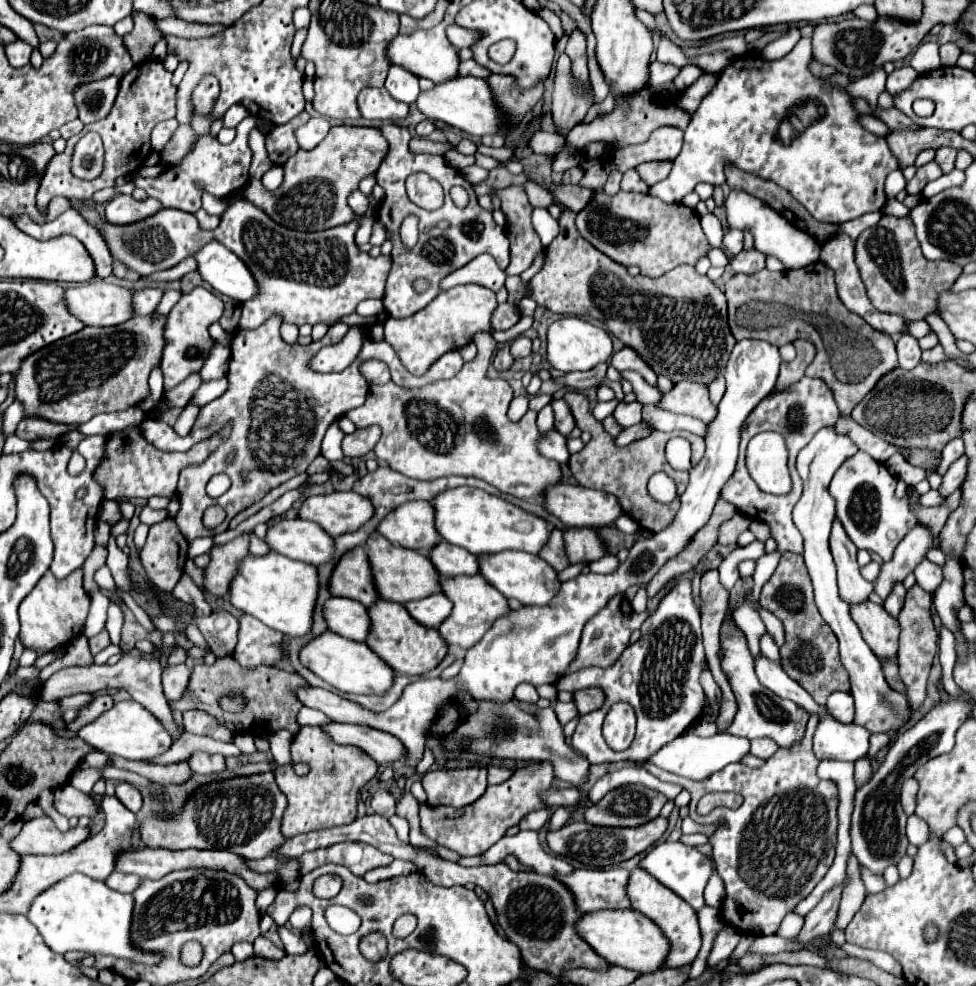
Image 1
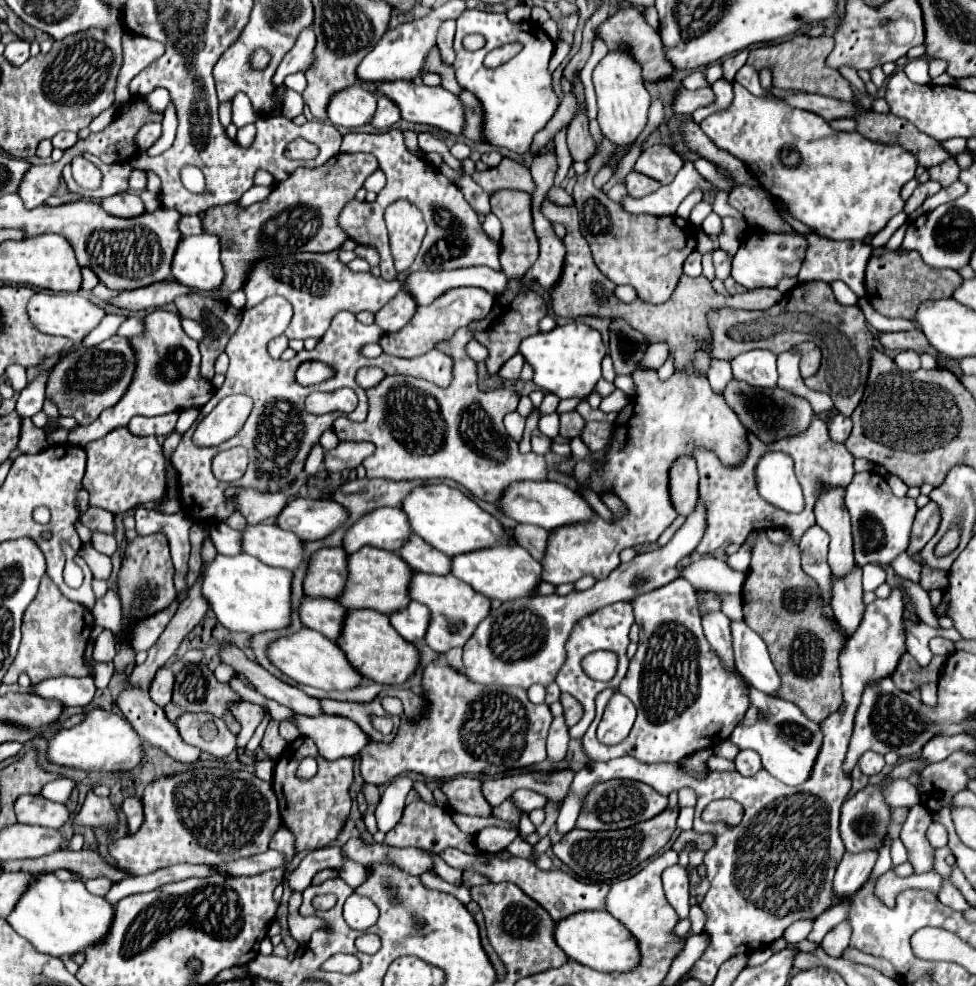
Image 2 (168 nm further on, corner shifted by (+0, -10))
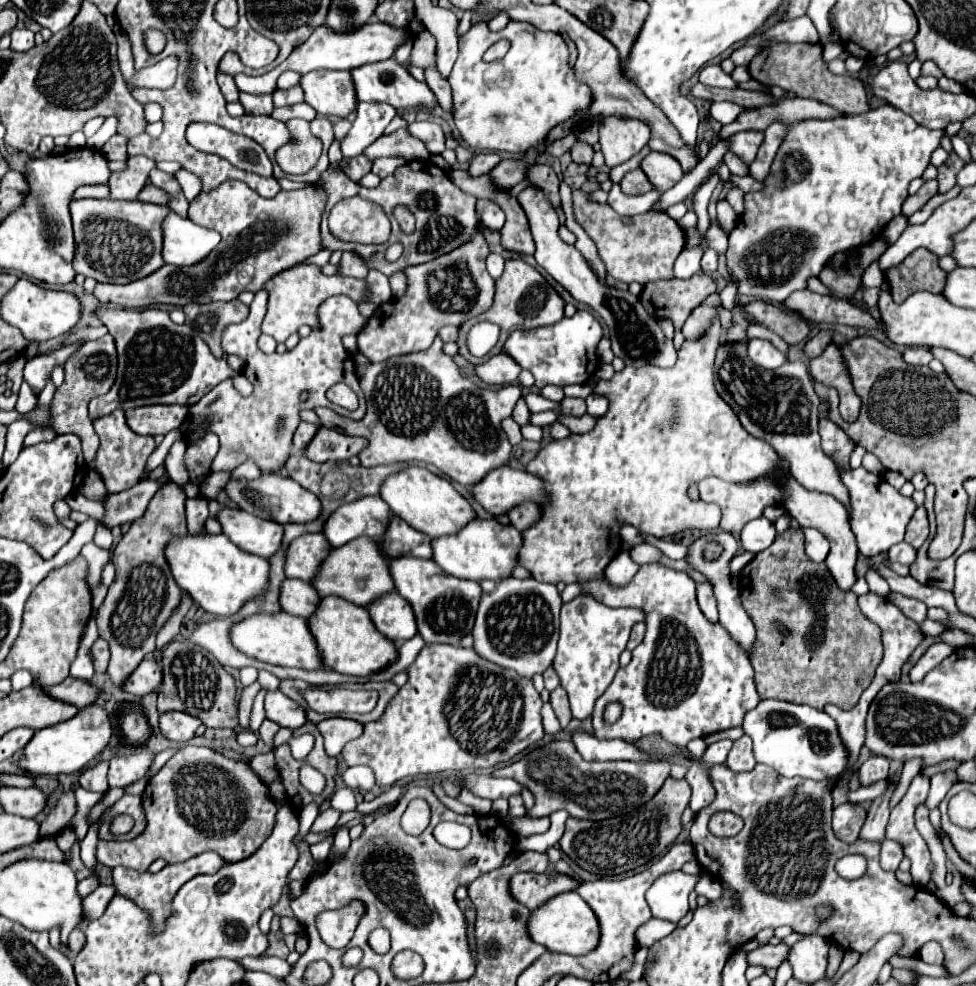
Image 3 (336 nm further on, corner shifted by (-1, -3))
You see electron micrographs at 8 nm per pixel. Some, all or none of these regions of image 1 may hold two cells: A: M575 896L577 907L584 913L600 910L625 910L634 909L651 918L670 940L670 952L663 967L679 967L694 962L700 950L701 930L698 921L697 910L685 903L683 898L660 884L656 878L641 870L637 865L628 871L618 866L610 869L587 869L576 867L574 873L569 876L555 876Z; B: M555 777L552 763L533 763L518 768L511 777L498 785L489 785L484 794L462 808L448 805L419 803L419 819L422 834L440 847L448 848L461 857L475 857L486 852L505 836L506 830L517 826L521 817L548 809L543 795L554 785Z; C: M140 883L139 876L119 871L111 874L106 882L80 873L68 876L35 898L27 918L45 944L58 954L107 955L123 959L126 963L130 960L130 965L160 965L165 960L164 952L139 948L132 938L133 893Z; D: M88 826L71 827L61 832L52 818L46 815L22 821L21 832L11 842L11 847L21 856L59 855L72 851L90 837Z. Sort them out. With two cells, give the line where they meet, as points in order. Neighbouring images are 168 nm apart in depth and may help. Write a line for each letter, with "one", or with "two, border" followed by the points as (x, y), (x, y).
A: two, border (630, 872), (626, 893), (632, 908)
B: one
C: two, border (106, 882), (117, 891), (132, 893)
D: one

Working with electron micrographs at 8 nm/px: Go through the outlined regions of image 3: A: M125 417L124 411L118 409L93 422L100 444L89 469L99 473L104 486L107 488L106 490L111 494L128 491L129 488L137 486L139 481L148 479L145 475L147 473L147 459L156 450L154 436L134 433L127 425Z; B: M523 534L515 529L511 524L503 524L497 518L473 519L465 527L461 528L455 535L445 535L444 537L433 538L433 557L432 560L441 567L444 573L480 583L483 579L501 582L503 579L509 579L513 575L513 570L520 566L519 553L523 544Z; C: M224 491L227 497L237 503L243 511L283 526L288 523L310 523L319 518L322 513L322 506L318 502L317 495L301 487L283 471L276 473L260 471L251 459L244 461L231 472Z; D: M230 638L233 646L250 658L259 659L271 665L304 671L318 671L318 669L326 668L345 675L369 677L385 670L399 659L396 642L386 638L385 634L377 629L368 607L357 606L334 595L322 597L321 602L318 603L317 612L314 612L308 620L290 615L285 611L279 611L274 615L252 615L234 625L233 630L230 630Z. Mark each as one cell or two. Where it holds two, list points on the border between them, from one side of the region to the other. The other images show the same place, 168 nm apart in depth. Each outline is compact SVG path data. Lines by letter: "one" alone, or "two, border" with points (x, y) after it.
A: one
B: one
C: two, border (262, 472), (257, 478), (230, 480)
D: two, border (308, 620), (310, 632), (316, 641), (322, 663), (325, 667)

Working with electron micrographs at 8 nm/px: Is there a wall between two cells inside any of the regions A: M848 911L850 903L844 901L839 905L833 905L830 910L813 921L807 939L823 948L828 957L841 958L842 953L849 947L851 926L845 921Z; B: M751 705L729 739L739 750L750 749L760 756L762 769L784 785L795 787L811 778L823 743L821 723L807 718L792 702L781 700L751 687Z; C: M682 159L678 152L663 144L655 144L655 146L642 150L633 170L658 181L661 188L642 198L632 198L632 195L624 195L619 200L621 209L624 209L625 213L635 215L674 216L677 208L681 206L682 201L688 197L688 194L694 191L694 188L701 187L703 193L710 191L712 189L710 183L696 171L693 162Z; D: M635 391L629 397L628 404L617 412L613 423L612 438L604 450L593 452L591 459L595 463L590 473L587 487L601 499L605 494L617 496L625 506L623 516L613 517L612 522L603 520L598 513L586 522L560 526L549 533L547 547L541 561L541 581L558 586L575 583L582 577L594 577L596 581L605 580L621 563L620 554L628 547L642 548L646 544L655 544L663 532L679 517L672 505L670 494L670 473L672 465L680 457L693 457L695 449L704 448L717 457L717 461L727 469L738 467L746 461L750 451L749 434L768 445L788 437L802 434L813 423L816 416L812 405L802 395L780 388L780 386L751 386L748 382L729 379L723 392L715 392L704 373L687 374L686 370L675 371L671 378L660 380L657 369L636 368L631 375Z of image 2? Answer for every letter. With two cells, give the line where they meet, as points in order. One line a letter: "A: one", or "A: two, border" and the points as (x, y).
A: two, border (844, 921), (842, 920), (837, 923), (821, 939), (819, 945)
B: one
C: two, border (685, 161), (672, 181), (661, 185)
D: two, border (721, 392), (725, 403), (749, 433)

